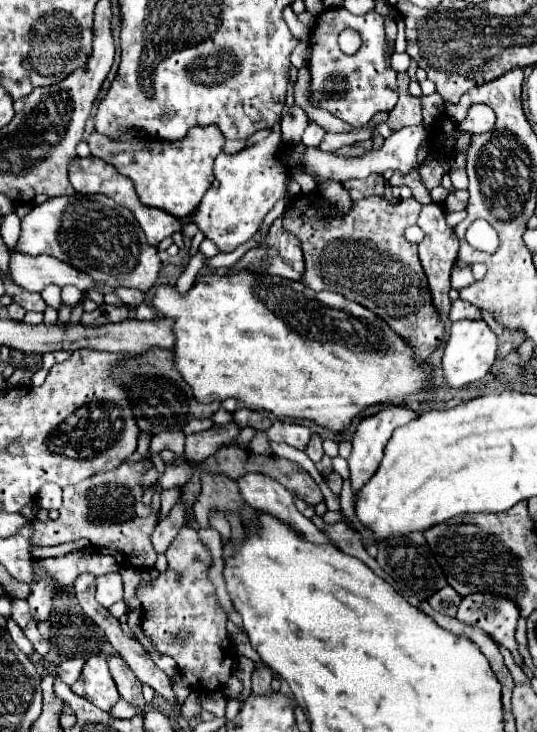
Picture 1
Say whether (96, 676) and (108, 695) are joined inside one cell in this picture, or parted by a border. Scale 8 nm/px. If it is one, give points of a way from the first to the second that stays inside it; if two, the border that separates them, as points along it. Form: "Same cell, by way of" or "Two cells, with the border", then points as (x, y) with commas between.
Same cell, by way of (97, 687)

